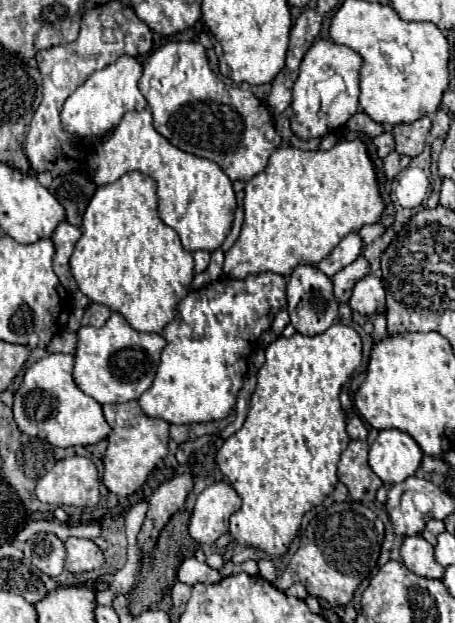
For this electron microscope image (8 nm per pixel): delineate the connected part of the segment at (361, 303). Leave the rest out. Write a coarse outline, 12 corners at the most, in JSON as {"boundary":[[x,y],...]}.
{"boundary":[[380,278],[358,280],[350,298],[362,316],[386,312]]}

